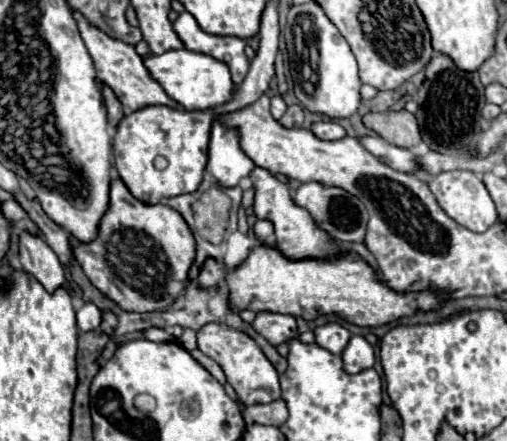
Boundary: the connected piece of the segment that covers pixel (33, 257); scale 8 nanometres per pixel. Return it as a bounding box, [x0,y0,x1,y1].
[19,231,65,291]

